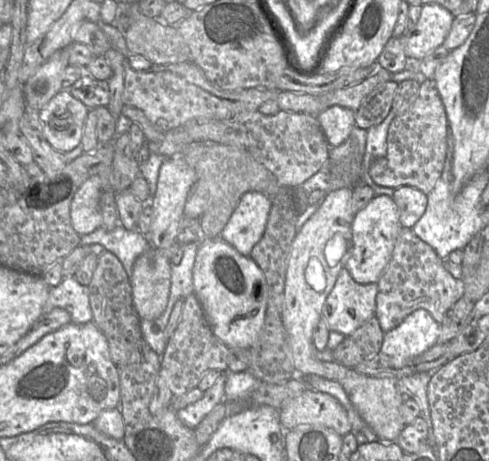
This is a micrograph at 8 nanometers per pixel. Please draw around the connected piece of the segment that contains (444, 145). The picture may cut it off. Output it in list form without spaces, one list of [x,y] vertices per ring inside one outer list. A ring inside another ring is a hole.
[[[426,79],[414,103],[408,110],[397,115],[389,125],[387,153],[372,160],[370,175],[383,187],[411,186],[429,194],[442,175],[448,148],[449,123],[445,106],[434,79]]]

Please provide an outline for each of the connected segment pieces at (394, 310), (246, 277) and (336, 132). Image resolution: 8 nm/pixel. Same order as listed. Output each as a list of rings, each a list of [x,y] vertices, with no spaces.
[[[405,227],[399,230],[391,258],[376,284],[375,317],[384,332],[396,328],[408,315],[419,309],[428,311],[440,323],[460,297],[460,284],[446,269],[443,259],[411,228]]]
[[[221,238],[205,239],[197,250],[193,285],[215,336],[230,349],[250,348],[264,326],[269,299],[269,286],[257,263]]]
[[[333,105],[316,116],[331,147],[345,142],[355,126],[355,114],[349,108]]]

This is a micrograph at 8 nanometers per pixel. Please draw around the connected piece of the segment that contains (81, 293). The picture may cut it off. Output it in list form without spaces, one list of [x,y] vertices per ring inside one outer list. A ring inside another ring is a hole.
[[[64,276],[59,285],[49,288],[48,298],[43,306],[47,314],[54,308],[63,308],[77,324],[93,321],[93,313],[89,303],[89,290],[74,277]]]

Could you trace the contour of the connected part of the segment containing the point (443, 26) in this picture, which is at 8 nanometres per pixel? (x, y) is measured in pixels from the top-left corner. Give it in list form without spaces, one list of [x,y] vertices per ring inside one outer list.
[[[435,3],[422,5],[422,11],[414,29],[406,32],[407,57],[423,59],[443,45],[455,16],[445,7]]]

